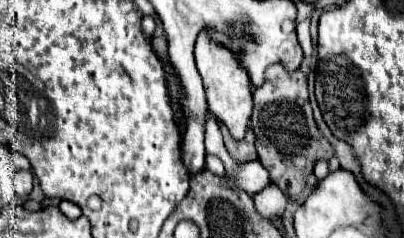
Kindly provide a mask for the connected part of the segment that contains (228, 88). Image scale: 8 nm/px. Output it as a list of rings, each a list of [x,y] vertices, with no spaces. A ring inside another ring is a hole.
[[[203,29],[197,37],[195,61],[197,61],[197,69],[203,77],[209,111],[221,123],[225,123],[229,127],[229,131],[235,139],[243,139],[245,131],[249,127],[251,113],[253,113],[253,93],[251,93],[251,79],[247,75],[247,69],[241,65],[241,61],[237,59],[237,55],[229,47],[217,43],[211,37],[209,29]]]

